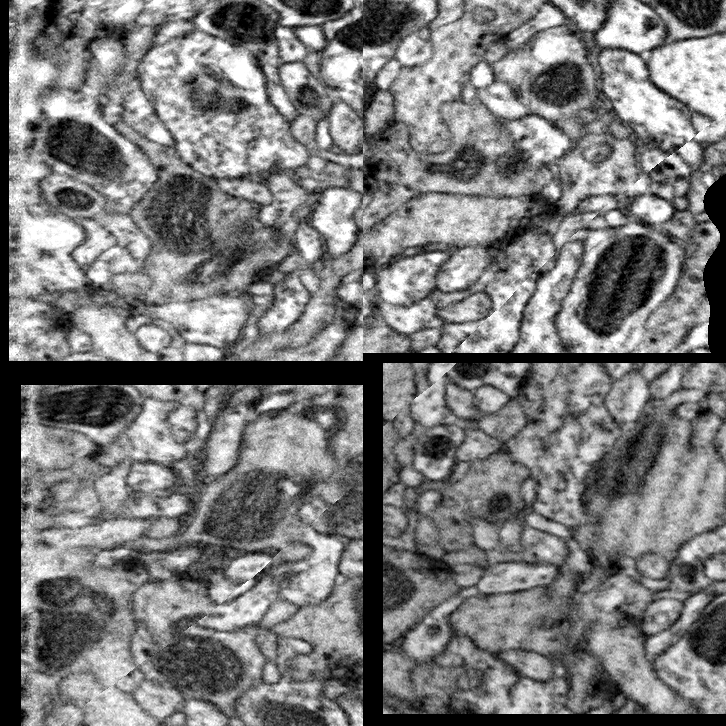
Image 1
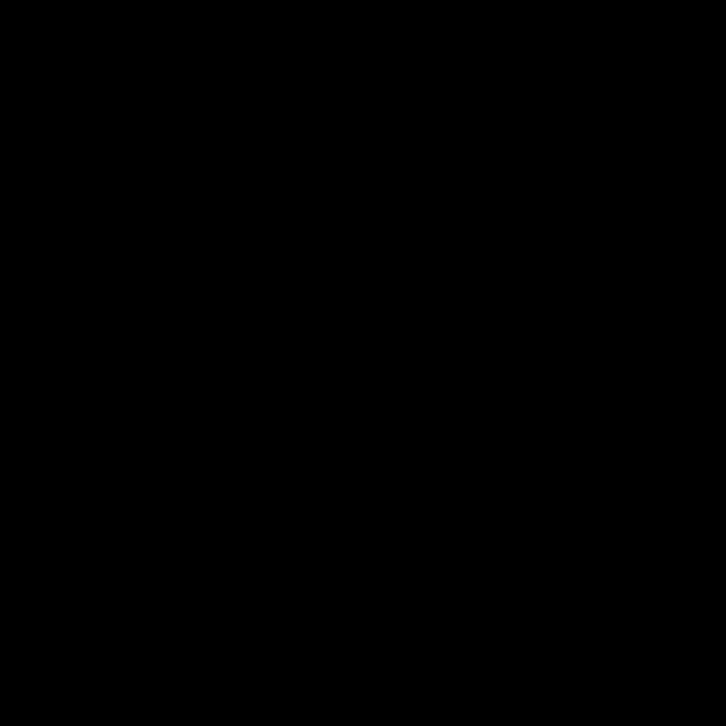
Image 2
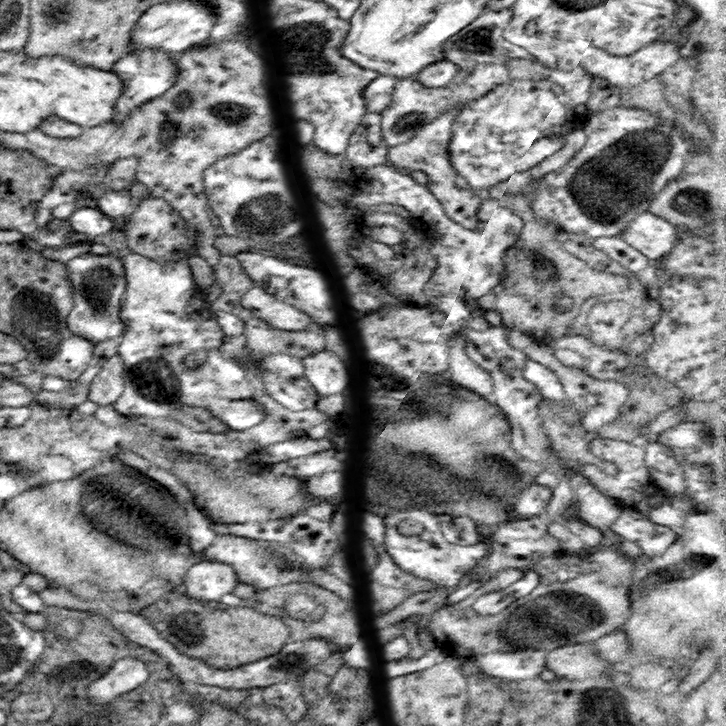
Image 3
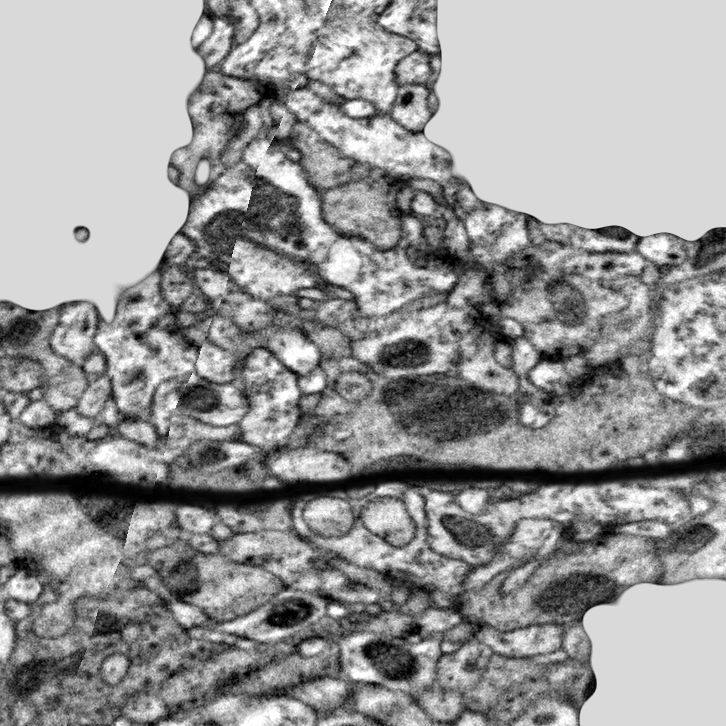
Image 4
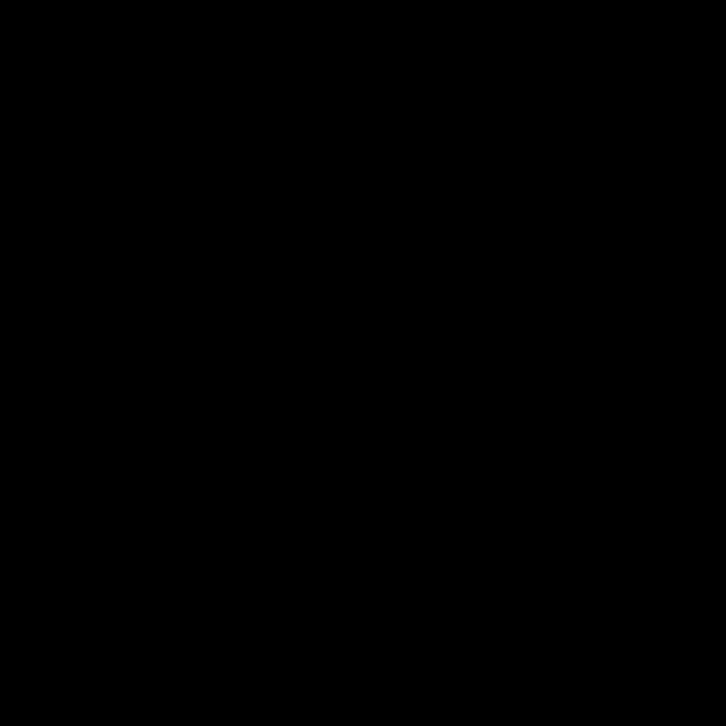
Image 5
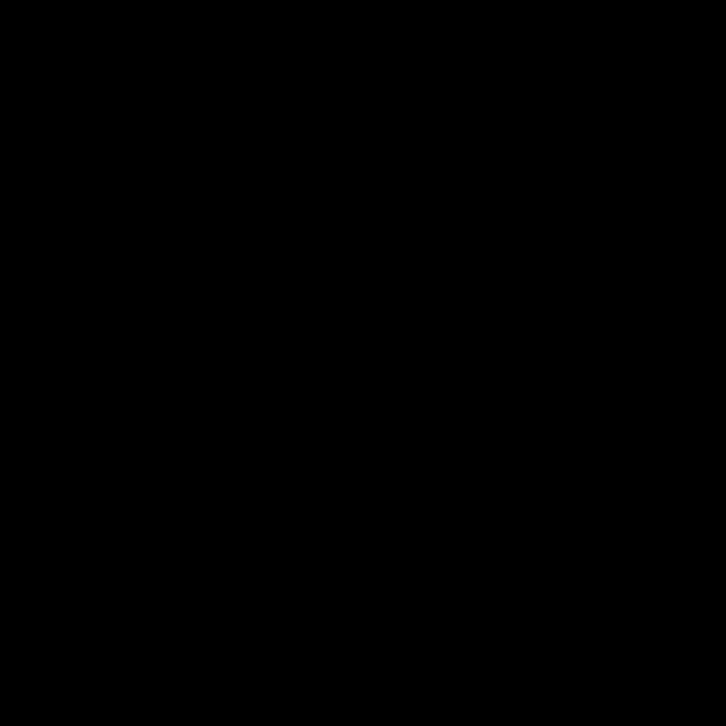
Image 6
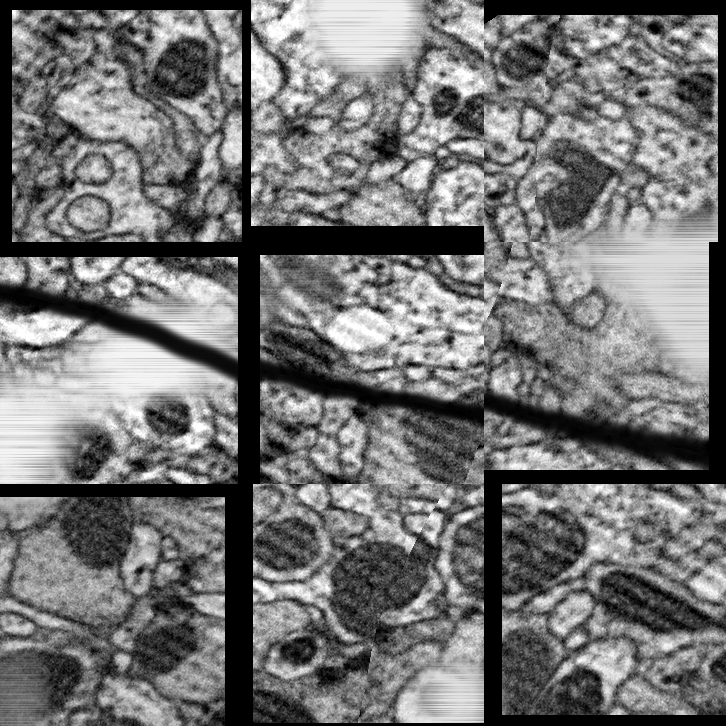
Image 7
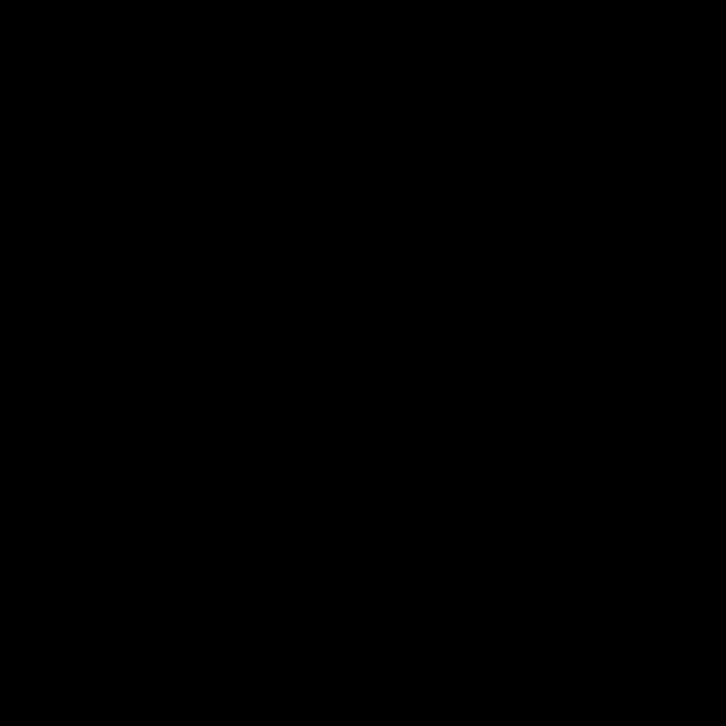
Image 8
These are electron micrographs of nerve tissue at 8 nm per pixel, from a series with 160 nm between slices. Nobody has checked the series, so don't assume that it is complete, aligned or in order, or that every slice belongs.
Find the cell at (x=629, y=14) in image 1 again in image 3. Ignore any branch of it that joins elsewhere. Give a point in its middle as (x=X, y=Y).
(x=177, y=24)

